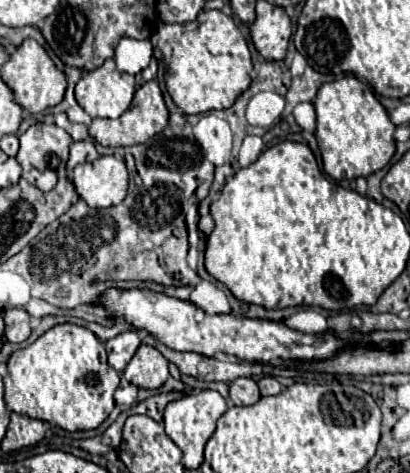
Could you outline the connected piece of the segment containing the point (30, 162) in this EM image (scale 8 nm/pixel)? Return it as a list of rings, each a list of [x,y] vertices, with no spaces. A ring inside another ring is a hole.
[[[36,123],[26,129],[24,135],[20,135],[20,149],[16,153],[16,161],[22,167],[22,177],[36,185],[40,191],[50,191],[58,183],[58,165],[62,159],[68,159],[68,149],[70,149],[72,137],[60,129],[58,125],[48,125],[48,123]]]

